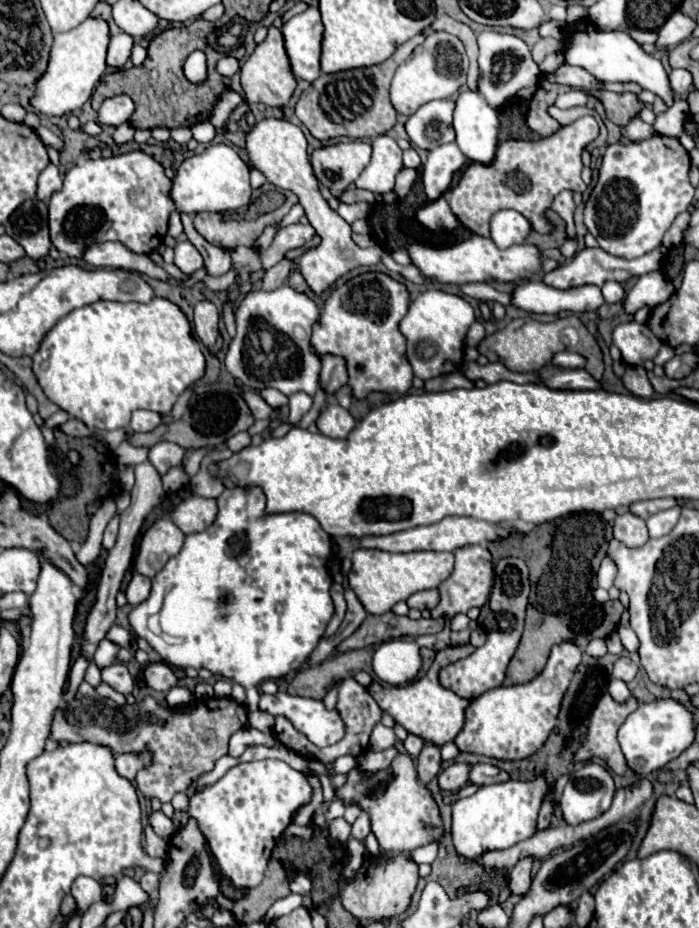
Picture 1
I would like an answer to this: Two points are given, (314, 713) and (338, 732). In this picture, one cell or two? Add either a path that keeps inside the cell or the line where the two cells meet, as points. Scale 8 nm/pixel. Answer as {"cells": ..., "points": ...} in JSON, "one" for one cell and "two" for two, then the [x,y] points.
{"cells":"one","points":[[326,726]]}

